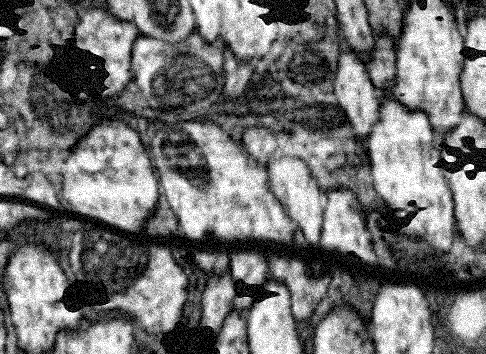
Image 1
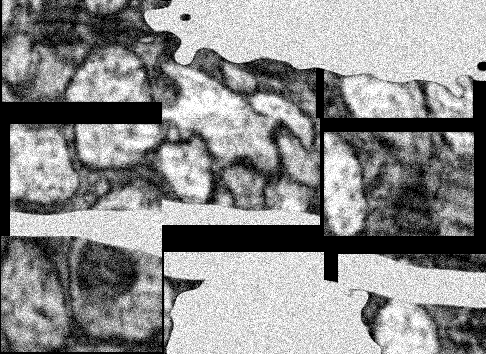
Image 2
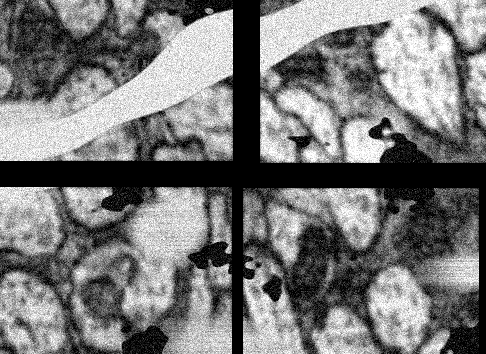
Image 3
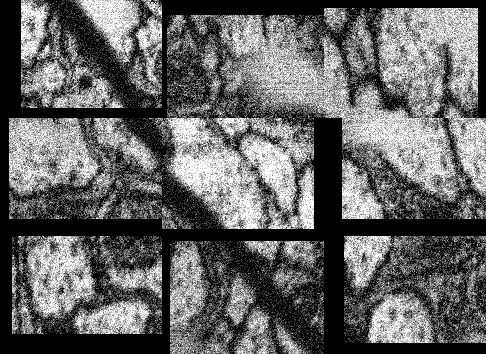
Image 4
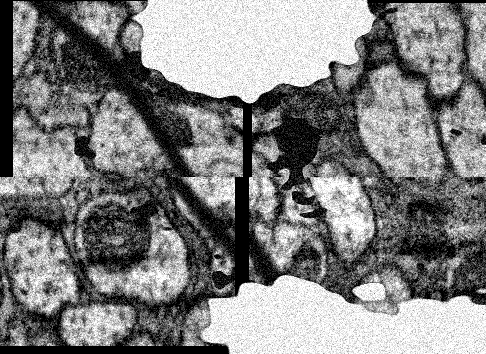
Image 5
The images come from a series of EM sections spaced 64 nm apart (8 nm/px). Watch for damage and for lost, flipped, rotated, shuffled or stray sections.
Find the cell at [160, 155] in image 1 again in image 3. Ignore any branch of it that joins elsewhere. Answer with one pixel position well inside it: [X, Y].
[204, 109]

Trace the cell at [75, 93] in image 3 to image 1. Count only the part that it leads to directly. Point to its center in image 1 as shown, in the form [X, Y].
[109, 181]

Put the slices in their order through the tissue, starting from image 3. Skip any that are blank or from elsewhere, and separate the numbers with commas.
3, 2, 5, 4, 1

